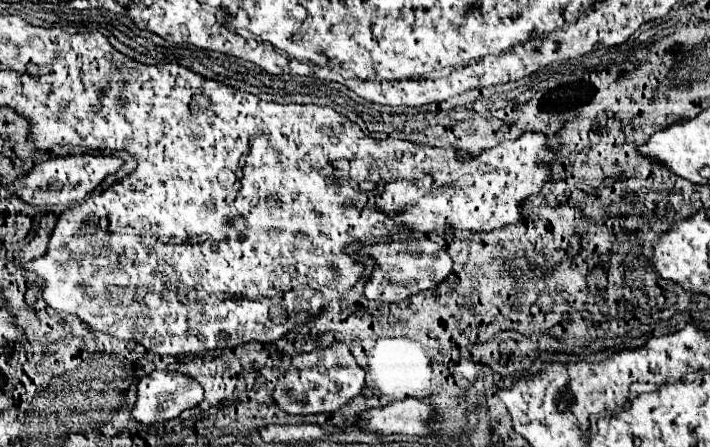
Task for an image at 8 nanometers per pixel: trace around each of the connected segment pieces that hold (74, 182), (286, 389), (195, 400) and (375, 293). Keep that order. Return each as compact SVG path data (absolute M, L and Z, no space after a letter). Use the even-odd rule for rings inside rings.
M78 154L66 158L50 158L32 168L32 172L24 178L16 180L16 194L34 206L54 206L54 204L70 204L82 202L86 194L90 194L110 172L114 172L122 160L106 158L106 156L92 156L92 154Z
M334 344L326 350L314 350L292 358L292 366L274 388L274 402L288 414L324 414L336 412L346 406L364 388L364 370L356 364L350 350L344 344Z
M152 372L148 376L144 376L138 384L138 400L134 404L134 410L132 410L132 416L138 420L138 422L144 422L144 424L154 424L154 422L166 422L170 418L176 418L180 416L182 410L186 408L194 408L196 404L200 404L204 400L204 390L202 386L180 374L180 372Z
M414 238L374 244L370 256L376 258L376 270L366 282L364 294L368 294L370 300L402 302L422 290L436 288L452 272L452 260L448 252L442 250L444 248L432 240L414 240Z

